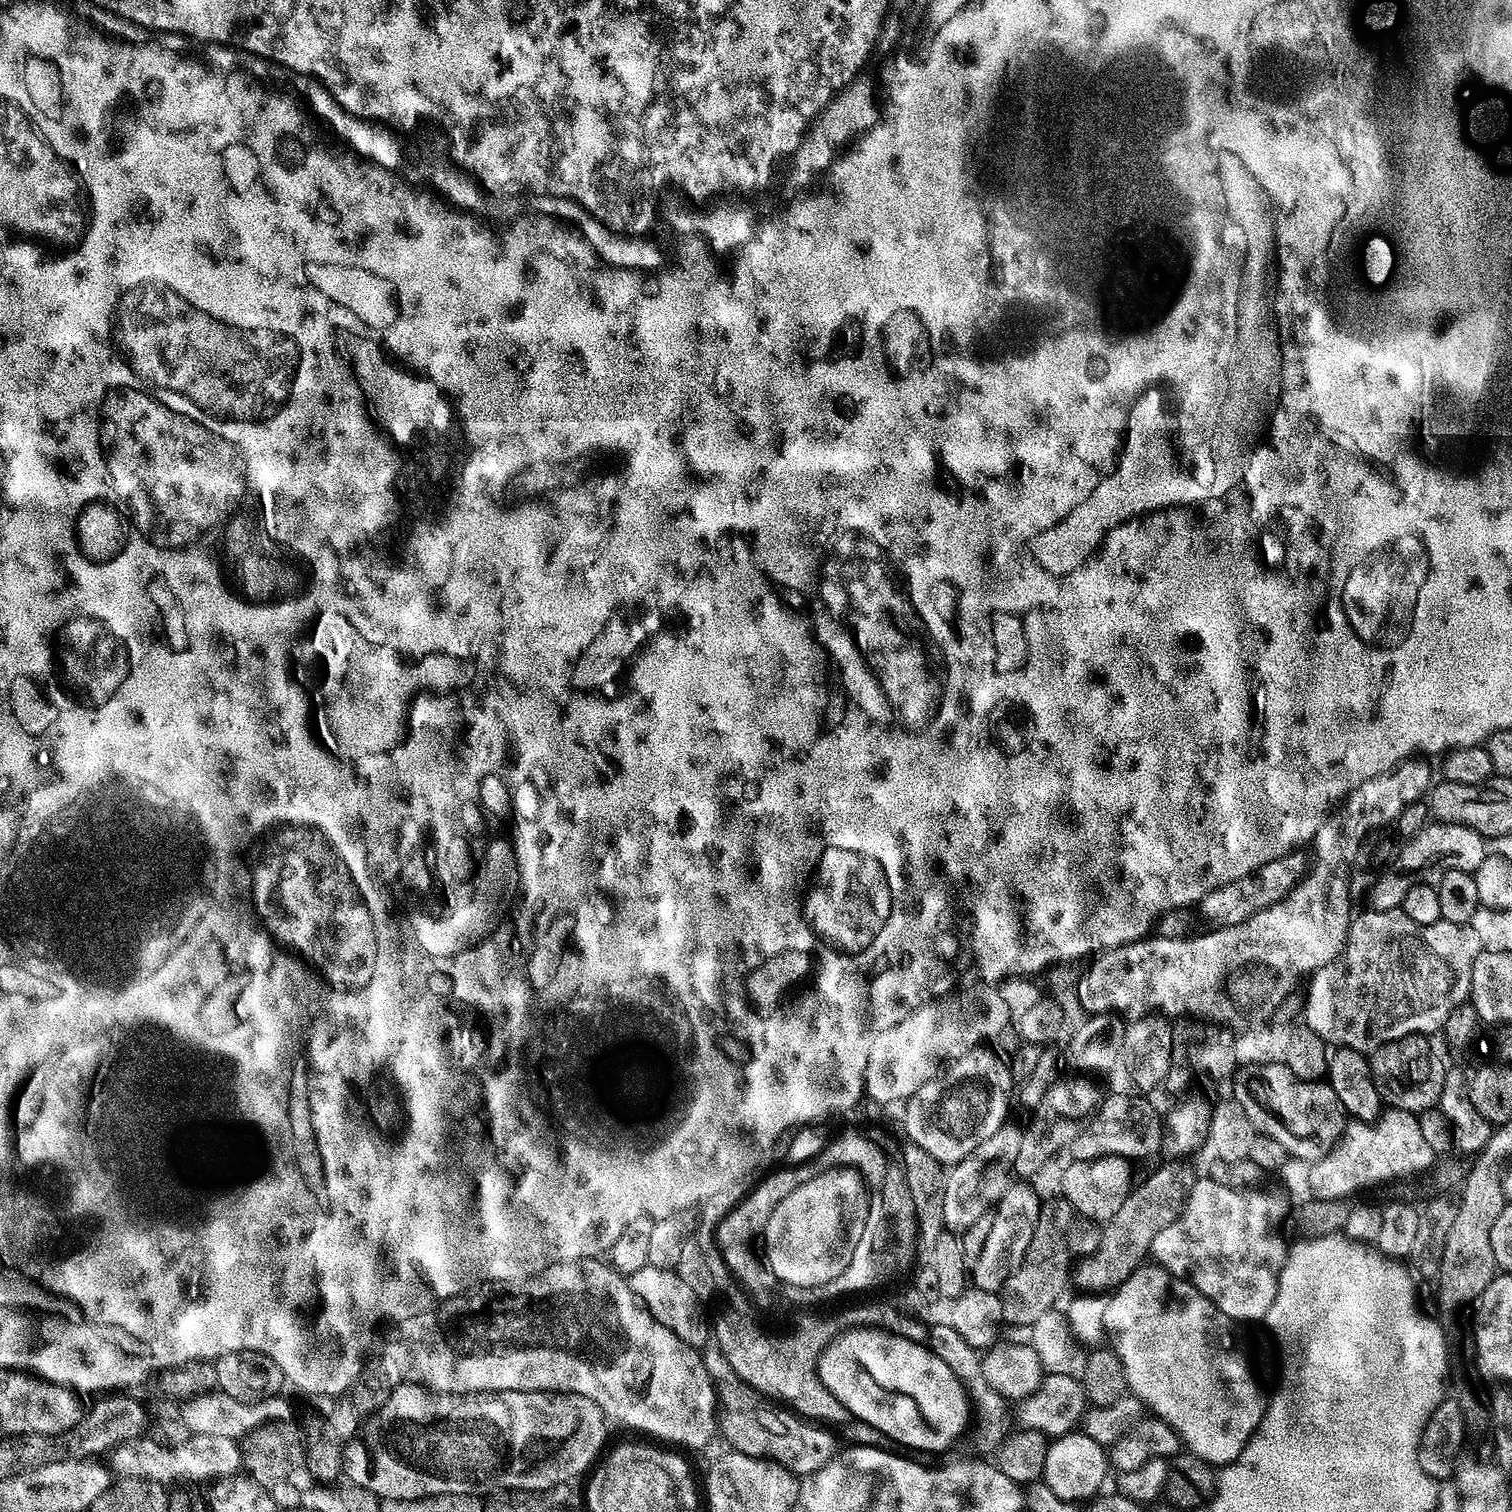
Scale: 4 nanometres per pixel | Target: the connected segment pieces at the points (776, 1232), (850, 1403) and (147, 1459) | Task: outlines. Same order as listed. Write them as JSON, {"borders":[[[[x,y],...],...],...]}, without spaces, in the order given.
{"borders":[[[[844,1168],[839,1173],[823,1176],[812,1181],[792,1196],[776,1210],[768,1224],[768,1252],[771,1253],[772,1267],[785,1280],[799,1284],[802,1289],[810,1290],[831,1284],[838,1274],[846,1270],[850,1258],[854,1254],[854,1246],[858,1246],[858,1238],[862,1238],[862,1226],[866,1222],[868,1212],[868,1197],[864,1179],[850,1168]]],[[[852,1326],[849,1332],[841,1331],[839,1335],[837,1335],[836,1339],[830,1341],[828,1345],[824,1348],[823,1352],[820,1355],[820,1361],[819,1361],[819,1375],[821,1378],[821,1381],[825,1384],[825,1387],[828,1388],[830,1394],[834,1396],[838,1404],[841,1404],[842,1407],[845,1407],[848,1411],[849,1417],[855,1418],[857,1421],[860,1421],[864,1424],[869,1424],[870,1427],[873,1427],[874,1430],[878,1430],[882,1433],[882,1435],[886,1435],[891,1440],[891,1443],[893,1445],[901,1444],[904,1448],[917,1448],[920,1452],[944,1452],[947,1450],[948,1447],[951,1446],[952,1443],[955,1442],[956,1439],[959,1438],[960,1435],[964,1432],[964,1427],[968,1424],[968,1412],[970,1416],[970,1395],[969,1390],[965,1387],[963,1381],[961,1381],[958,1377],[955,1376],[954,1370],[950,1368],[946,1364],[946,1362],[942,1362],[941,1358],[938,1358],[938,1354],[932,1352],[931,1348],[928,1346],[927,1343],[921,1342],[921,1344],[915,1344],[912,1340],[907,1340],[904,1336],[895,1336],[892,1332],[886,1332],[890,1330],[885,1330],[883,1327],[880,1326]]],[[[198,1433],[186,1442],[182,1442],[182,1446],[173,1448],[162,1446],[150,1438],[131,1440],[113,1448],[110,1459],[112,1459],[111,1469],[116,1472],[118,1470],[121,1477],[137,1476],[168,1486],[171,1485],[171,1480],[215,1482],[237,1475],[242,1468],[242,1448],[235,1439],[230,1437]]]]}

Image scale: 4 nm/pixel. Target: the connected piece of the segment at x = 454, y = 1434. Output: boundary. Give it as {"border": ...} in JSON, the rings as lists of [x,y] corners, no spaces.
{"border":[[[401,1382],[392,1389],[392,1393],[385,1404],[372,1416],[367,1417],[362,1428],[364,1441],[361,1444],[352,1442],[345,1447],[343,1471],[347,1478],[349,1476],[352,1479],[348,1480],[355,1487],[372,1492],[384,1502],[389,1500],[422,1500],[430,1496],[487,1498],[493,1492],[513,1492],[514,1490],[545,1492],[548,1488],[575,1481],[575,1476],[582,1475],[581,1477],[583,1477],[597,1463],[598,1457],[605,1451],[605,1449],[603,1450],[604,1439],[608,1436],[608,1427],[610,1427],[609,1421],[598,1405],[590,1402],[590,1398],[569,1392],[467,1392],[465,1396],[455,1396],[449,1392],[431,1392],[428,1388],[423,1388],[421,1384]]]}

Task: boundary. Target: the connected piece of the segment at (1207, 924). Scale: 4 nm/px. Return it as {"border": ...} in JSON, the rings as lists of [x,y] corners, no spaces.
{"border":[[[1304,850],[1287,852],[1282,854],[1282,858],[1274,858],[1274,862],[1266,862],[1266,866],[1258,866],[1258,870],[1254,870],[1251,876],[1234,878],[1234,882],[1226,882],[1226,886],[1215,888],[1195,905],[1197,929],[1238,926],[1238,922],[1246,922],[1246,918],[1254,918],[1254,914],[1282,902],[1282,898],[1286,898],[1290,890],[1299,886],[1310,871],[1310,856],[1306,853]]]}

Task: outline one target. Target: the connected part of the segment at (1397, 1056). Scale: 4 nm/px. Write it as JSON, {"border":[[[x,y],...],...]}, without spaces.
{"border":[[[1427,1035],[1407,1036],[1386,1042],[1377,1052],[1371,1053],[1370,1063],[1374,1086],[1381,1101],[1388,1108],[1397,1108],[1417,1114],[1439,1105],[1446,1065],[1436,1057]]]}

